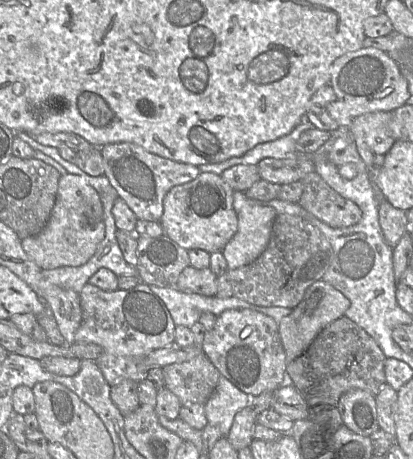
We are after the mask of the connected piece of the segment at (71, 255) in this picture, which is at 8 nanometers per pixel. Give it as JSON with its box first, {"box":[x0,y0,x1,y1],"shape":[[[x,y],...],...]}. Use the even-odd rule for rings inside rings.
{"box":[21,173,104,270],"shape":[[[67,173],[59,178],[56,201],[47,224],[40,233],[21,242],[30,259],[42,270],[50,270],[84,265],[104,236],[104,211],[99,193],[82,177]]]}

